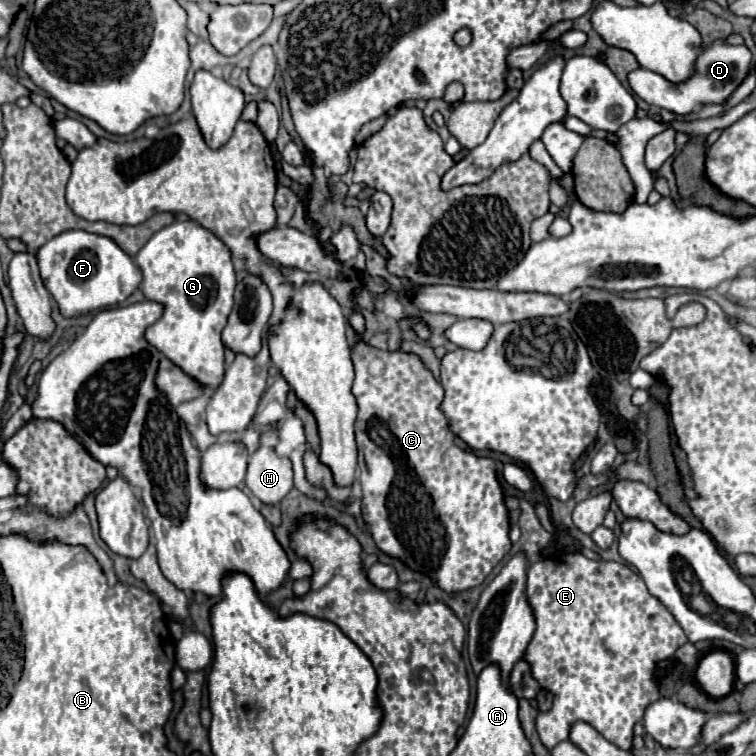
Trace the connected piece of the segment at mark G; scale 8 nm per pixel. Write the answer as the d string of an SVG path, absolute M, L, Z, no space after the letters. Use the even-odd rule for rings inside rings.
M194 220L172 222L156 232L134 260L144 274L144 298L164 306L162 318L148 326L146 340L202 388L216 390L224 380L222 328L232 310L236 286L228 246Z

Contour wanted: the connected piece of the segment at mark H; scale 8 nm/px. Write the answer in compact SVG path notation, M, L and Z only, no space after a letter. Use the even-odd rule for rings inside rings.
M274 432L262 434L260 448L250 456L248 474L244 480L254 498L268 506L280 504L280 500L292 490L290 460L276 456L276 444L278 436Z

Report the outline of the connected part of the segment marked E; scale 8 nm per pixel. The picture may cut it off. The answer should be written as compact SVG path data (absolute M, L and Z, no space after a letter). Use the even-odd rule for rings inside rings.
M579 551L554 552L532 564L528 568L524 594L536 618L536 632L528 644L524 660L538 684L554 694L552 708L536 718L542 744L552 750L558 742L568 738L568 730L574 722L584 720L612 744L630 750L634 736L632 726L642 718L646 706L660 698L658 686L652 678L654 664L672 656L676 648L686 642L682 626L658 598L648 594L644 580L628 566L590 560Z

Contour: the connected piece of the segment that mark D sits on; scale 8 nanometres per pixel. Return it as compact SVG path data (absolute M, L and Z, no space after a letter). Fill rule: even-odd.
M718 40L700 54L696 62L696 74L680 86L672 86L666 78L660 78L656 72L650 72L644 68L632 70L628 74L628 84L644 102L684 116L684 114L690 114L696 106L718 104L728 100L730 94L742 84L742 80L750 72L750 64L752 64L752 54L746 46L732 46L732 44L726 44L724 40Z

